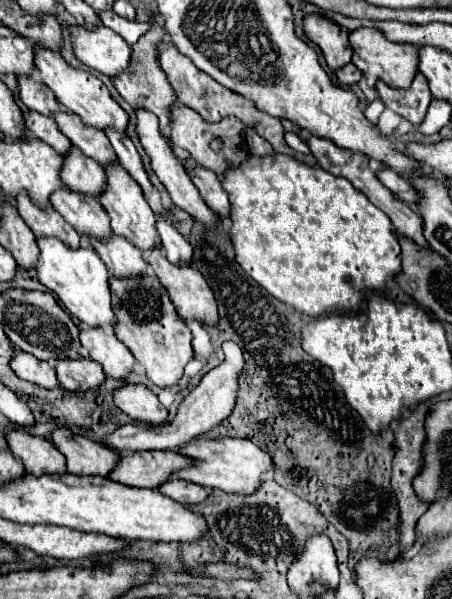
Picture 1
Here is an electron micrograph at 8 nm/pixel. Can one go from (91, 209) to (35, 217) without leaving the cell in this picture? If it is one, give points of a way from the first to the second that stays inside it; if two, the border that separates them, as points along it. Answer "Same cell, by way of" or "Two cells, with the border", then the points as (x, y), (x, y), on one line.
Two cells, with the border (52, 207), (55, 210), (57, 210), (57, 212), (61, 214), (61, 216), (80, 234), (80, 237), (82, 239)

